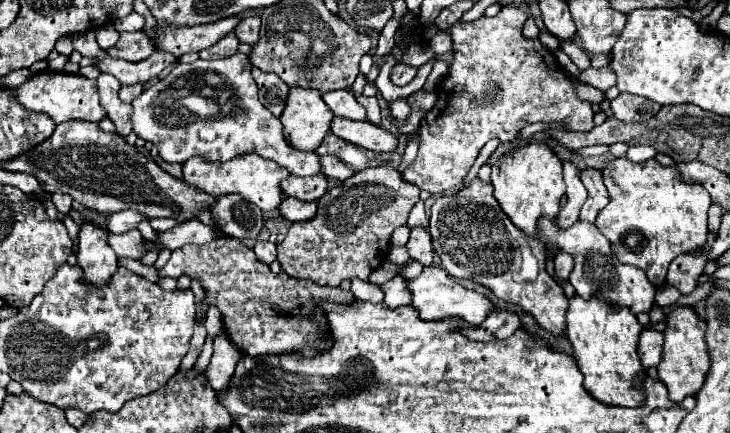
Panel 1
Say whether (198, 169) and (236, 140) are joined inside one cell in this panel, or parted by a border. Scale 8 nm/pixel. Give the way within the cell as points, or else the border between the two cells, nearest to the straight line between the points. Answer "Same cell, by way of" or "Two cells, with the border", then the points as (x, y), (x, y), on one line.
Two cells, with the border (183, 164), (194, 156), (199, 156), (209, 161), (229, 161), (233, 157), (254, 153), (278, 163), (292, 174)

